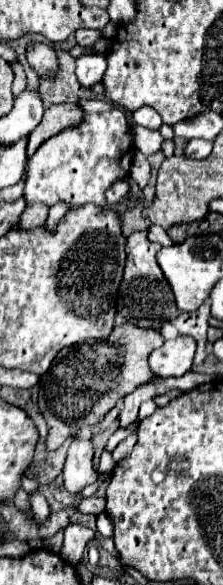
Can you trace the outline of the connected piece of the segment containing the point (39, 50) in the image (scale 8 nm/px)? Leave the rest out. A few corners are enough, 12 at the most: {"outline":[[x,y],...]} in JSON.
{"outline":[[28,42],[26,56],[38,76],[58,68],[54,48]]}

